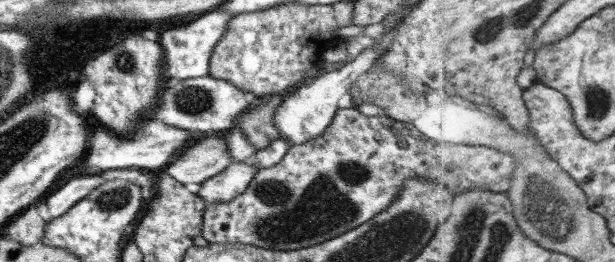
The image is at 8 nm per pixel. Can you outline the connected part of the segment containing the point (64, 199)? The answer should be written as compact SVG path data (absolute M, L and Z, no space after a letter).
M101 174L74 177L60 191L52 193L46 199L46 205L48 205L52 217L57 218L64 215L75 203L85 199L90 192L95 191L106 182Z

